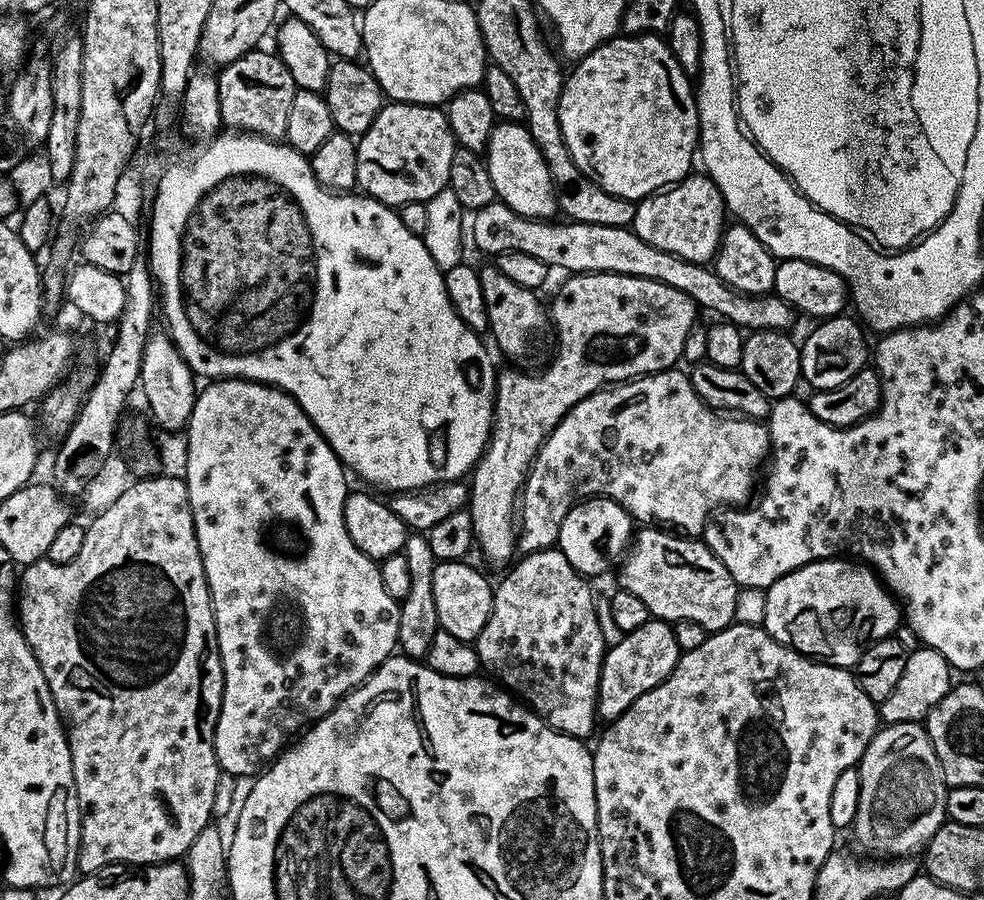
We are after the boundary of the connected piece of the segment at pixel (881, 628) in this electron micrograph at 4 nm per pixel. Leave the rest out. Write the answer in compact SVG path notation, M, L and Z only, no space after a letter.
M852 558L815 560L813 564L807 564L778 578L778 582L766 589L764 596L764 631L788 648L793 648L813 660L833 664L835 668L855 669L870 645L876 644L879 640L889 639L895 633L892 631L902 624L901 605L888 591L884 581L869 565Z

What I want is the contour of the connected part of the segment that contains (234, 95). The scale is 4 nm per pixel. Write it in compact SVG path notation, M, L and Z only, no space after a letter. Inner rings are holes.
M272 50L260 51L247 52L242 58L219 69L220 118L229 129L280 142L286 134L290 102L294 102L294 94L298 89L279 55Z

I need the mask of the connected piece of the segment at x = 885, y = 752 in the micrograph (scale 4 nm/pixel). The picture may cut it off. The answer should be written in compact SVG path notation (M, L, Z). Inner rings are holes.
M923 723L914 724L889 724L881 727L876 733L876 737L868 743L868 748L864 751L864 756L859 762L860 770L860 797L858 798L858 814L851 826L851 835L856 835L856 840L868 852L873 852L876 858L908 858L919 853L930 842L932 835L936 833L946 822L948 811L946 810L946 798L948 797L949 786L944 781L944 771L938 762L938 754L928 737L928 729Z

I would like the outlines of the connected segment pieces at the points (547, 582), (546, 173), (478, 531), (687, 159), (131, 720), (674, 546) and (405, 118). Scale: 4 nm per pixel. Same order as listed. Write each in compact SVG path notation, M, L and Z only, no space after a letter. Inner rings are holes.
M559 547L543 548L519 558L520 561L515 561L516 568L503 578L497 588L493 608L492 588L478 569L471 568L464 560L439 561L434 570L434 610L438 610L438 622L443 631L469 642L475 641L475 636L488 624L488 632L482 633L478 639L481 667L486 672L488 670L488 674L505 689L515 693L552 728L565 732L567 736L588 738L592 731L597 731L596 699L606 651L602 628L595 612L596 596L588 585L591 583L576 572L574 566L570 566L566 554L562 554Z
M497 123L490 134L486 163L497 197L511 206L519 216L547 220L557 215L556 187L552 184L550 170L523 123Z
M581 272L569 275L567 279L550 303L554 355L547 361L548 369L541 376L532 376L536 374L525 374L520 370L501 371L497 375L492 433L488 435L484 453L470 473L466 510L472 516L475 543L484 551L485 558L496 564L504 564L508 559L511 561L513 552L515 555L517 551L518 528L514 521L518 516L518 497L538 450L558 422L562 422L564 415L590 394L673 367L682 357L686 334L690 334L698 320L696 303L682 294L682 290L674 290L662 282L605 272Z
M617 34L605 44L600 44L590 54L586 54L573 68L576 69L572 73L570 71L567 73L564 89L560 91L560 125L562 126L564 145L570 150L574 162L582 174L589 176L598 186L602 186L602 190L606 190L618 198L626 198L633 202L639 202L644 197L667 189L689 176L693 171L692 159L695 161L698 156L700 109L697 97L694 95L693 81L682 70L682 66L678 66L678 62L674 62L674 54L670 54L670 46L663 35L625 36Z
M153 474L147 478L133 479L128 490L119 495L116 502L111 502L108 509L95 513L91 517L92 525L89 523L85 527L86 539L82 542L82 550L78 550L75 558L70 558L70 562L59 564L50 562L47 558L35 560L32 564L23 565L18 576L18 623L24 631L26 642L50 686L50 694L56 703L56 709L60 711L63 723L66 725L66 735L68 737L68 749L72 755L72 773L74 774L74 786L76 787L76 797L80 803L80 849L78 850L77 869L84 874L96 874L99 868L108 868L111 864L136 864L132 866L147 866L150 864L167 864L176 862L187 853L189 846L209 827L208 820L213 819L214 810L214 790L218 790L218 778L221 776L220 763L216 757L216 723L218 714L222 706L222 694L224 693L224 667L220 657L220 647L216 637L216 614L212 611L212 596L208 592L208 579L204 573L204 563L198 550L198 538L194 530L194 518L190 510L190 498L188 497L187 483L179 475L160 476Z
M656 526L641 527L630 541L619 572L619 587L634 594L634 598L642 598L657 620L698 622L709 634L721 632L736 620L738 585L703 539L673 534Z
M400 101L385 103L384 107L380 108L378 117L370 124L370 128L357 139L357 185L373 200L382 201L391 208L399 208L406 203L426 203L447 187L451 159L457 147L447 113L441 107Z

